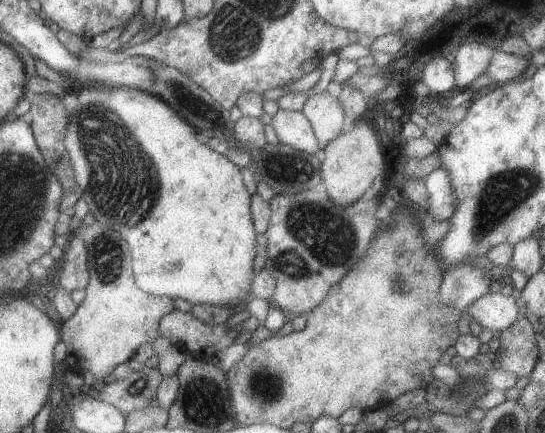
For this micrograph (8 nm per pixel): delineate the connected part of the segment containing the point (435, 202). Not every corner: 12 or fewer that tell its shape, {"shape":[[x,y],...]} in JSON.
{"shape":[[435,169],[424,181],[428,214],[448,221],[455,211],[448,169]]}

